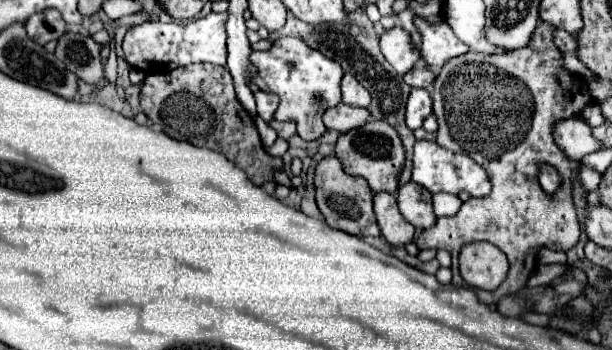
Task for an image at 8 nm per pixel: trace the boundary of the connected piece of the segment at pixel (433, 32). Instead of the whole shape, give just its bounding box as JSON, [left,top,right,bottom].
[414,16,470,70]

